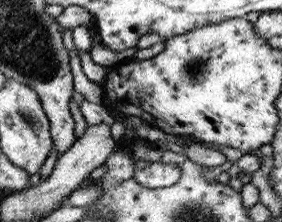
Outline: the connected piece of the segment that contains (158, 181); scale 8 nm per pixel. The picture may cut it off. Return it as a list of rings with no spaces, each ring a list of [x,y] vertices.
[[[137,161],[133,165],[134,180],[146,189],[170,187],[178,181],[180,172],[175,163]]]

